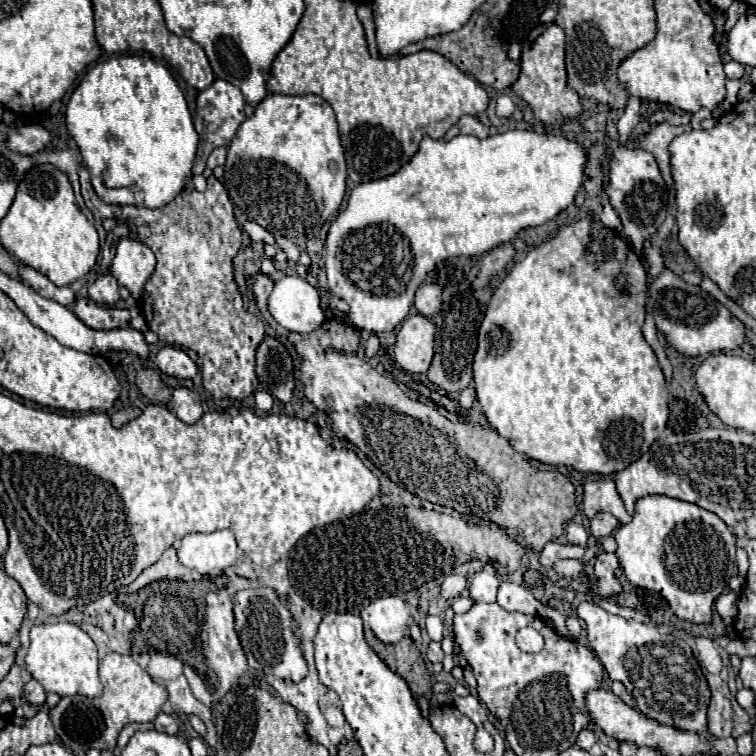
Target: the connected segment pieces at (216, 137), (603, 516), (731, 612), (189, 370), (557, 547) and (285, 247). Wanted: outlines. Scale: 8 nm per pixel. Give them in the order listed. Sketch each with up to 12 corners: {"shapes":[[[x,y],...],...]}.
{"shapes":[[[226,80],[198,94],[193,175],[244,122],[244,96]],[[600,513],[590,520],[590,532],[610,536],[618,525],[612,514]],[[722,594],[716,612],[724,624],[736,618],[736,594]],[[160,348],[154,362],[168,376],[194,378],[184,350]],[[548,542],[540,564],[552,566],[560,558],[582,558],[584,548]],[[276,238],[276,244],[288,256],[298,260],[300,250],[286,238]]]}

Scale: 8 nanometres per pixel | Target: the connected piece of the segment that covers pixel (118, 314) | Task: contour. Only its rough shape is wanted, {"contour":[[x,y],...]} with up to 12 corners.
{"contour":[[76,298],[72,312],[94,330],[124,328],[128,310]]}

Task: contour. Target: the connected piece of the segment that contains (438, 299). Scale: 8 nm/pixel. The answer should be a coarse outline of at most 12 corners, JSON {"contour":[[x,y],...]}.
{"contour":[[422,284],[414,306],[430,318],[442,306],[442,288]]}

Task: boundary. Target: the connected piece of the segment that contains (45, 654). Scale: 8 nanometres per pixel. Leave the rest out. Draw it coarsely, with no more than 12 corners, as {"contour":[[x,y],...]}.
{"contour":[[70,622],[30,630],[26,670],[46,692],[102,694],[92,638]]}

